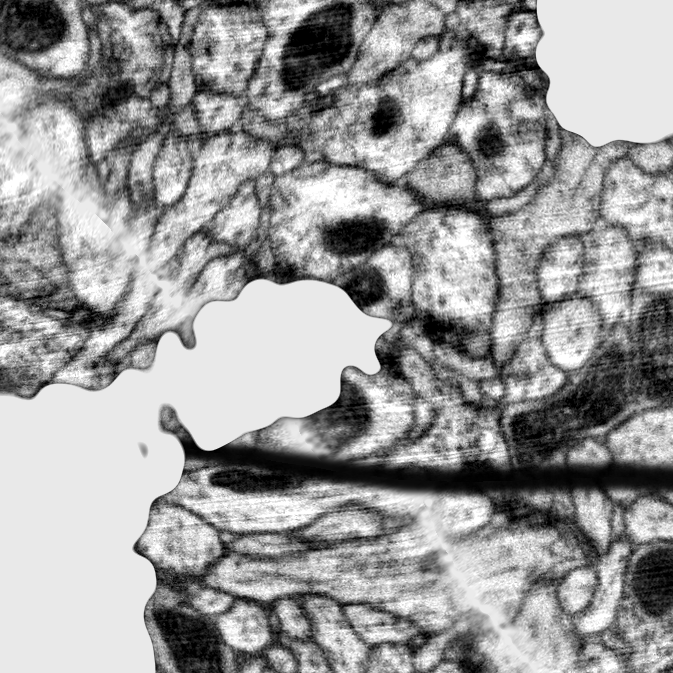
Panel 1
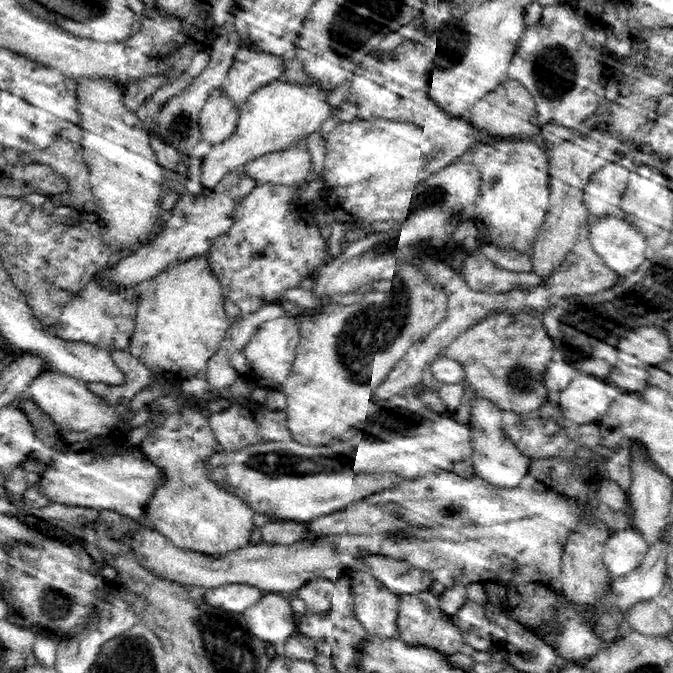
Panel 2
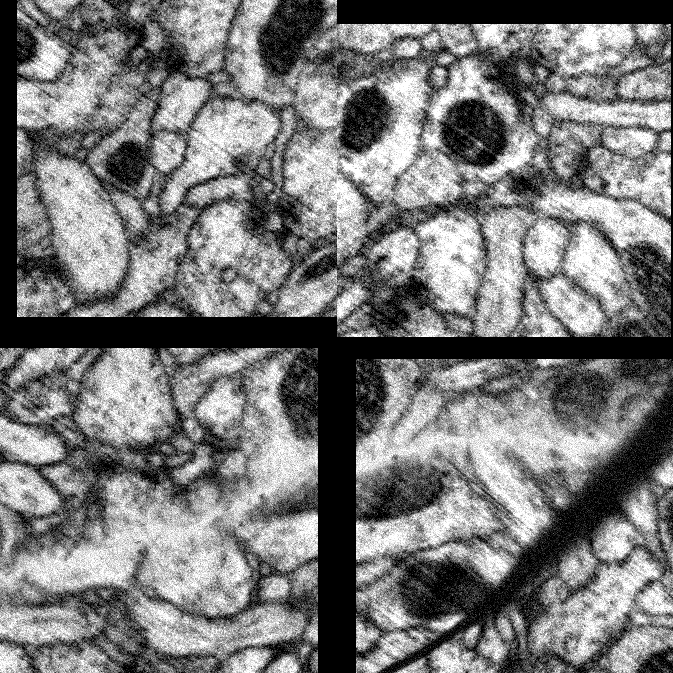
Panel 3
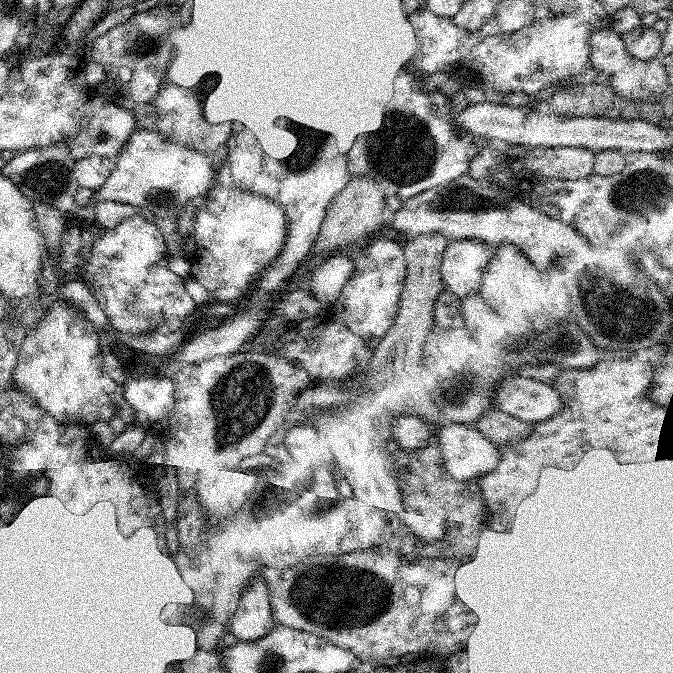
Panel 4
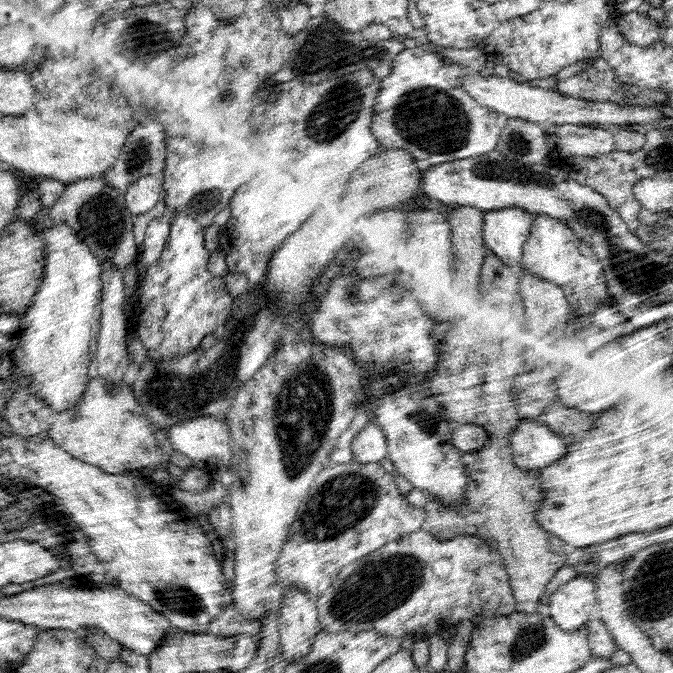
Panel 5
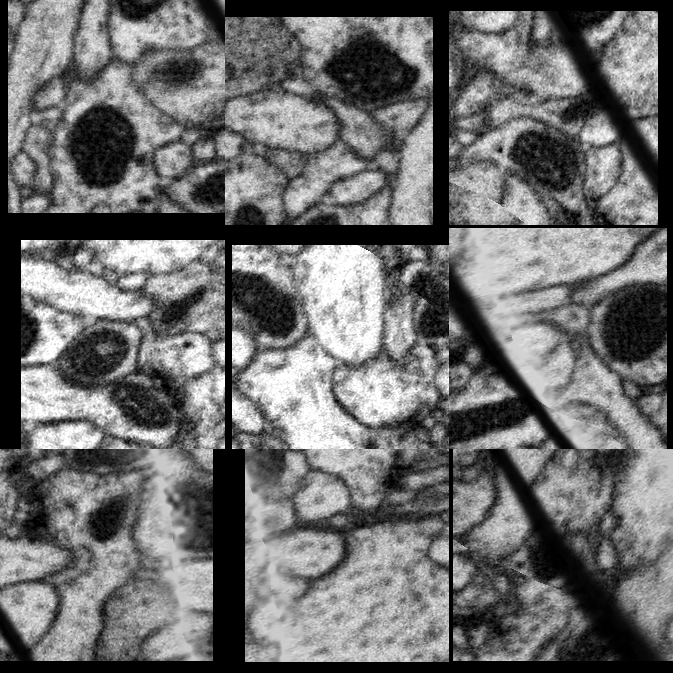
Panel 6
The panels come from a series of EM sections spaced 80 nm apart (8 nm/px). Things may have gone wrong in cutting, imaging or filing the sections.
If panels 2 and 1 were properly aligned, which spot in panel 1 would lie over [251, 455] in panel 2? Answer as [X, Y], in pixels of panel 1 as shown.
[213, 475]

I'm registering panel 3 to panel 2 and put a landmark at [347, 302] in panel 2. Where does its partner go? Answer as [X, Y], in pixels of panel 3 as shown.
[322, 309]

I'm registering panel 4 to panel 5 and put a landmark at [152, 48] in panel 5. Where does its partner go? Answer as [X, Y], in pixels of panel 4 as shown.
[147, 50]

